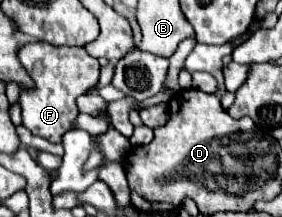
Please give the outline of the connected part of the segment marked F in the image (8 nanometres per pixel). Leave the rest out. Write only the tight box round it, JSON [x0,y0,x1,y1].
[19,43,99,143]

